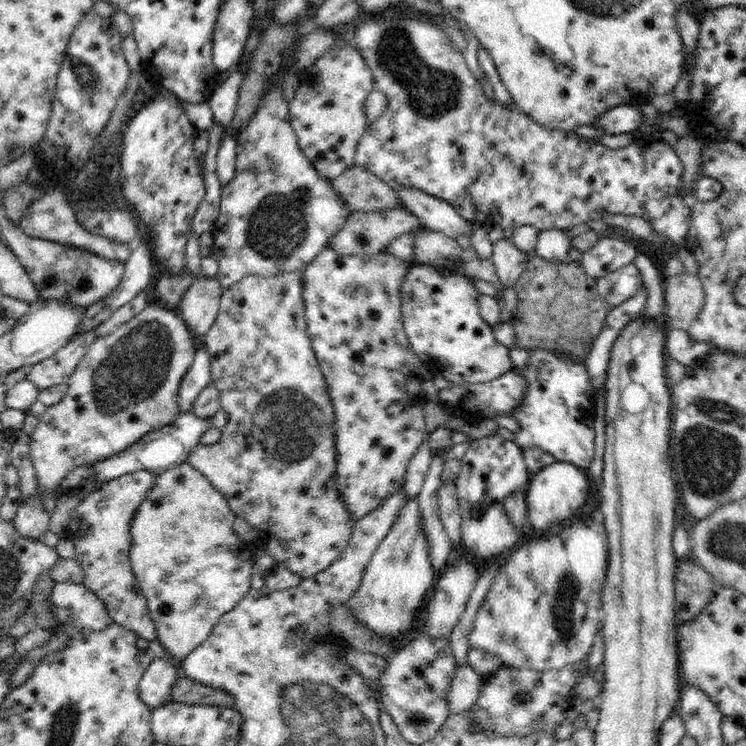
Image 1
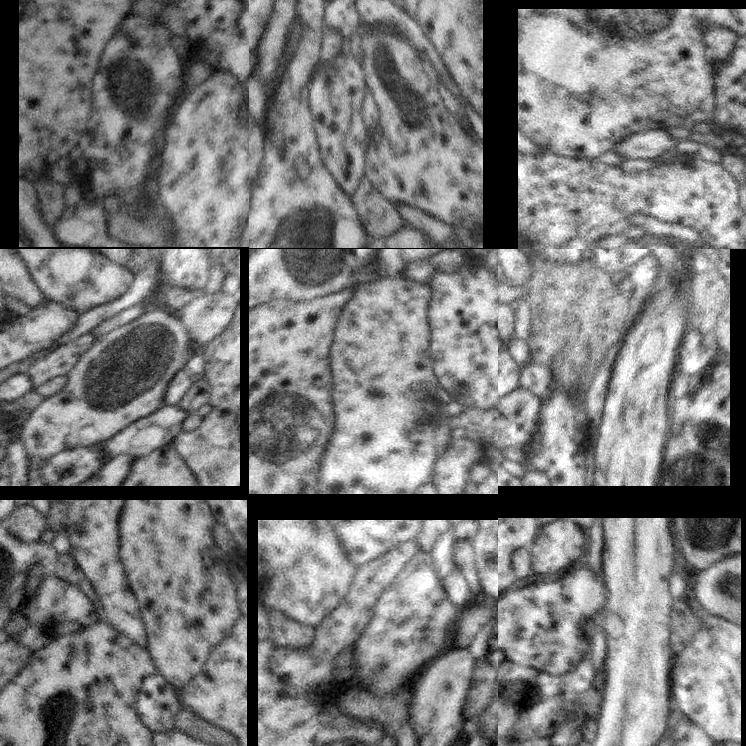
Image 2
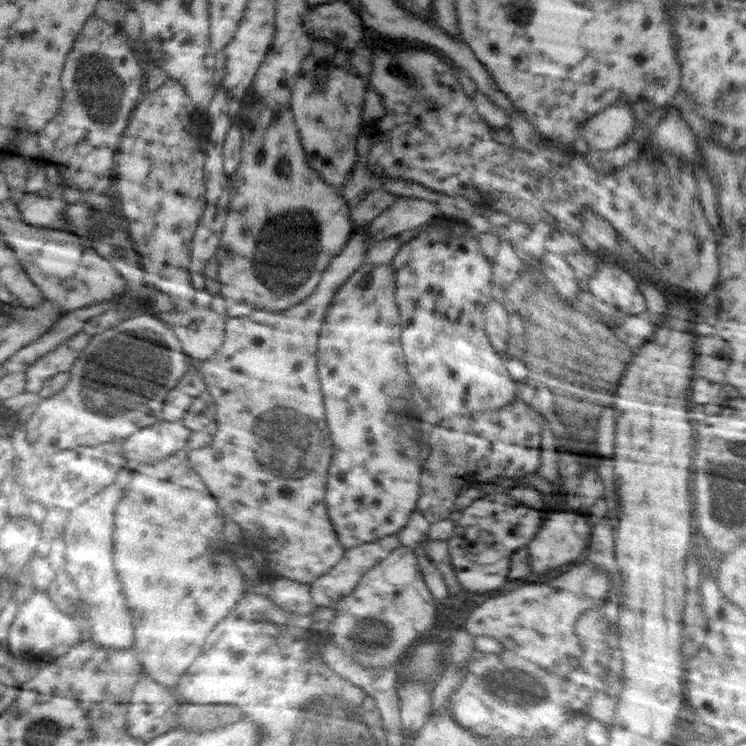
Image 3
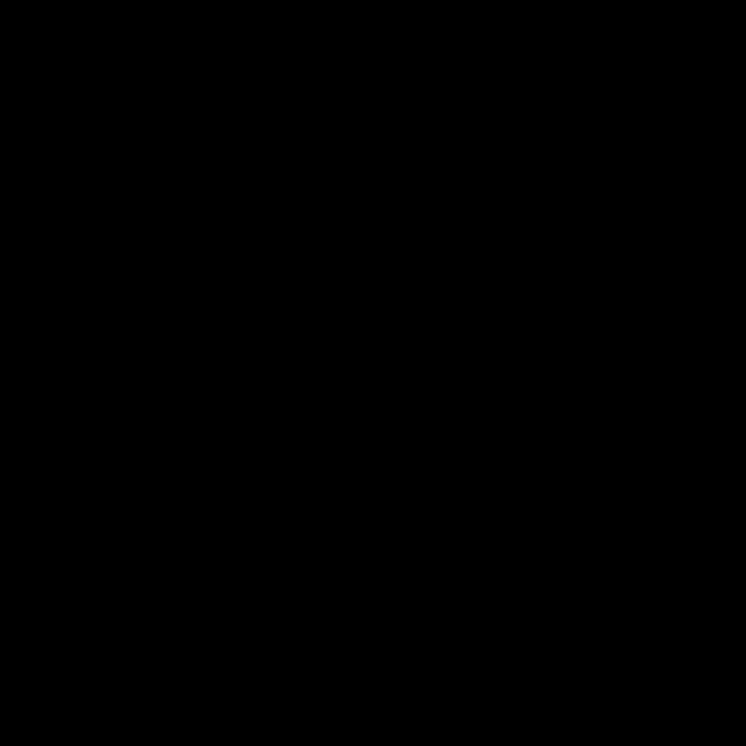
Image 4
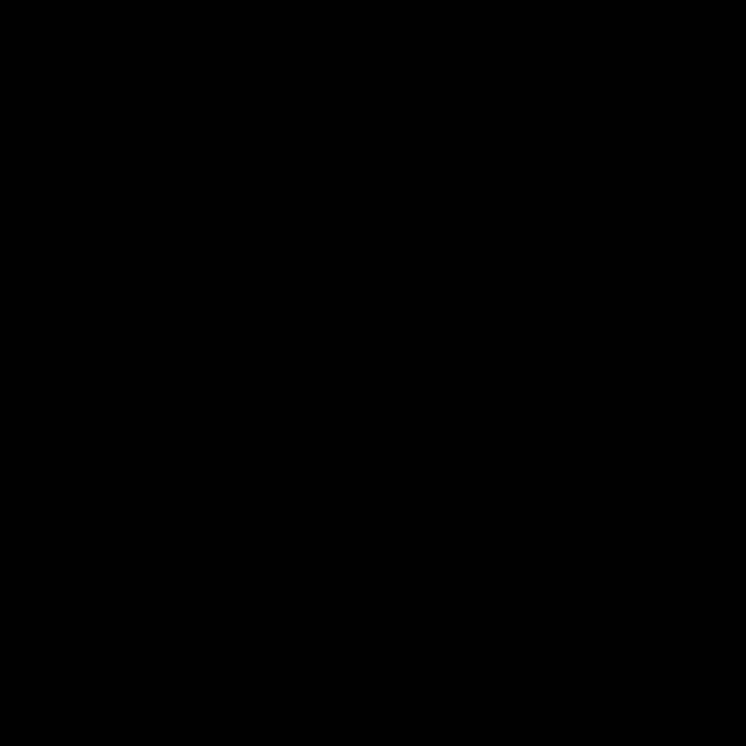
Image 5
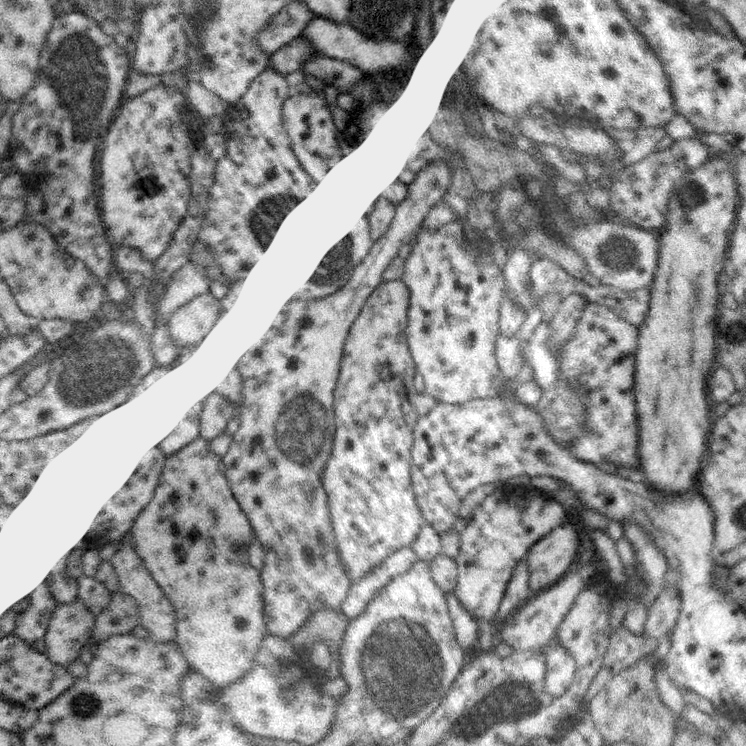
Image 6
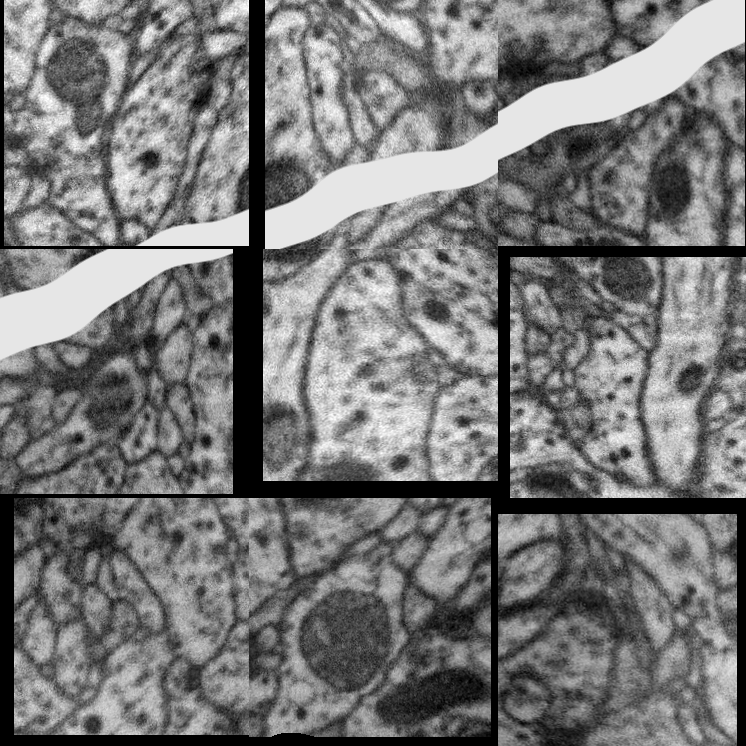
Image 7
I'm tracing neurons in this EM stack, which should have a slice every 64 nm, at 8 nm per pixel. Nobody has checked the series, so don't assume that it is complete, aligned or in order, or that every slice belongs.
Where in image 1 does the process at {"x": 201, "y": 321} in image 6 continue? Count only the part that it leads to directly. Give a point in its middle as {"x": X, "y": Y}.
{"x": 199, "y": 308}

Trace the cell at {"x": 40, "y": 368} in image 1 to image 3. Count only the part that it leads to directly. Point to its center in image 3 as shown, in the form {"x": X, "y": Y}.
{"x": 59, "y": 362}

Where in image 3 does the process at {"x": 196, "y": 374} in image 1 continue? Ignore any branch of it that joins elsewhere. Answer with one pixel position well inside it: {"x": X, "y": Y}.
{"x": 193, "y": 385}

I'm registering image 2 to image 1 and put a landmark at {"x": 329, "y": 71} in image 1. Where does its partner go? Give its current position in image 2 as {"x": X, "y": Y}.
{"x": 339, "y": 66}

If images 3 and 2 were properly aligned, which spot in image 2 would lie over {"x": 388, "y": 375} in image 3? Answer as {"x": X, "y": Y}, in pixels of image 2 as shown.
{"x": 411, "y": 372}

